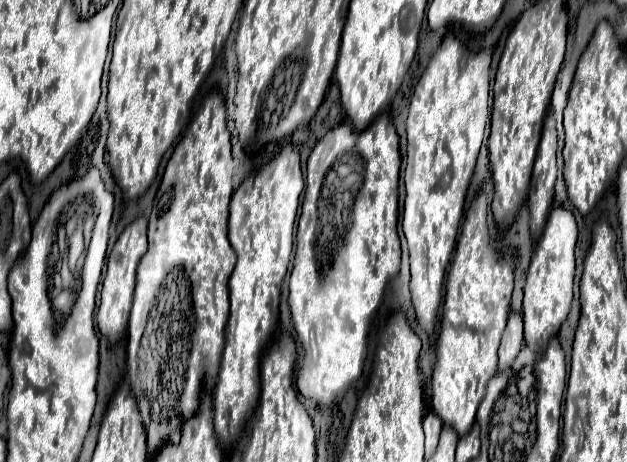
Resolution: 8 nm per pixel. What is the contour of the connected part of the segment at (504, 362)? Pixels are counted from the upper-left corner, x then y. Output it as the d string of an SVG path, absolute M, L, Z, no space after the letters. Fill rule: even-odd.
M511 313L499 347L499 371L507 371L511 367L521 345L523 345L523 315Z

